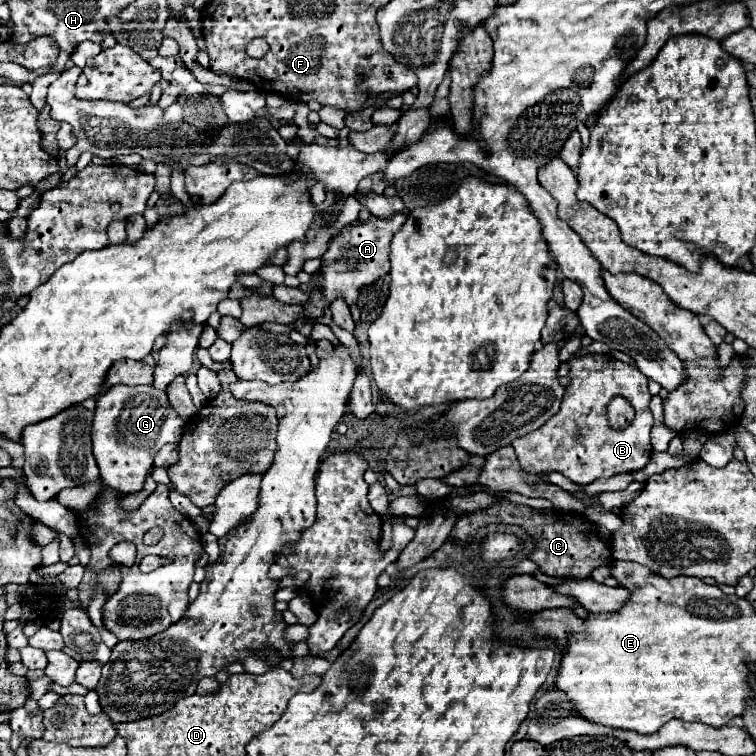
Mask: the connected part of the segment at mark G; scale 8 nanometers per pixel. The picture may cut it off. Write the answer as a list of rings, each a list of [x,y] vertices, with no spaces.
[[[112,386],[108,388],[96,402],[94,424],[92,424],[92,444],[94,444],[94,458],[100,468],[100,478],[106,486],[122,492],[132,494],[140,492],[144,486],[144,478],[154,464],[156,452],[168,442],[180,442],[184,432],[184,420],[168,406],[168,396],[164,390],[156,390],[154,386]]]

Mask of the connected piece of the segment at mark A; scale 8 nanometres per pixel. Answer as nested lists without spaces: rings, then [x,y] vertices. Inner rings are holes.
[[[402,212],[394,214],[394,218],[370,218],[366,222],[354,222],[344,228],[336,240],[330,242],[326,254],[322,256],[322,294],[332,302],[336,298],[344,298],[350,306],[356,304],[358,292],[362,286],[372,284],[374,280],[386,276],[390,272],[390,240],[400,230],[407,220],[407,215]]]

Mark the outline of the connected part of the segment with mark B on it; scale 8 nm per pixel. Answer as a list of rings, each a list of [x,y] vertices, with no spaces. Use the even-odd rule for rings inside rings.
[[[610,354],[570,358],[570,378],[572,380],[566,388],[560,412],[540,430],[526,434],[512,444],[520,466],[530,474],[560,472],[580,486],[586,486],[598,478],[610,478],[644,468],[652,456],[652,412],[648,406],[652,394],[648,392],[648,378],[634,364],[624,364]],[[614,396],[626,398],[636,410],[634,420],[624,430],[612,430],[608,424],[608,402]]]

